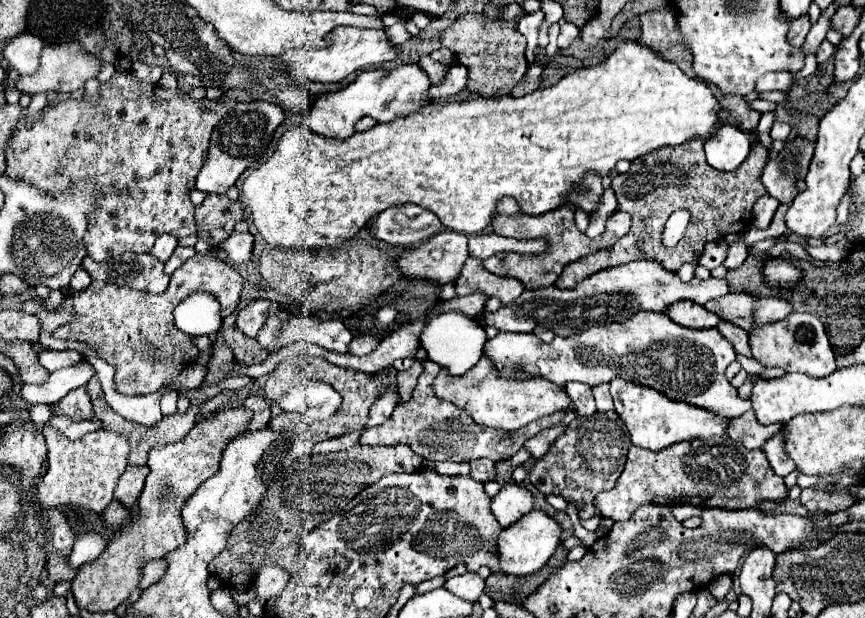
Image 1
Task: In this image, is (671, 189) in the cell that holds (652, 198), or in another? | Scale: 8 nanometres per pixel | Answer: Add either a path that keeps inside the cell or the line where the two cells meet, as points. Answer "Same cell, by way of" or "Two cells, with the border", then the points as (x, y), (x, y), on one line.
Same cell, by way of (663, 196)

